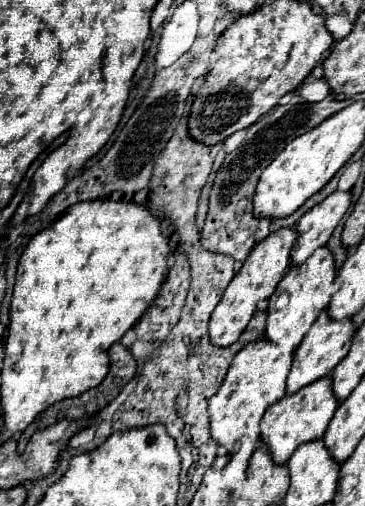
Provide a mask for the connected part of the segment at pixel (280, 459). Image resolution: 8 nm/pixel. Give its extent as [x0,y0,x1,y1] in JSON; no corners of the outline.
[261,376,337,466]

